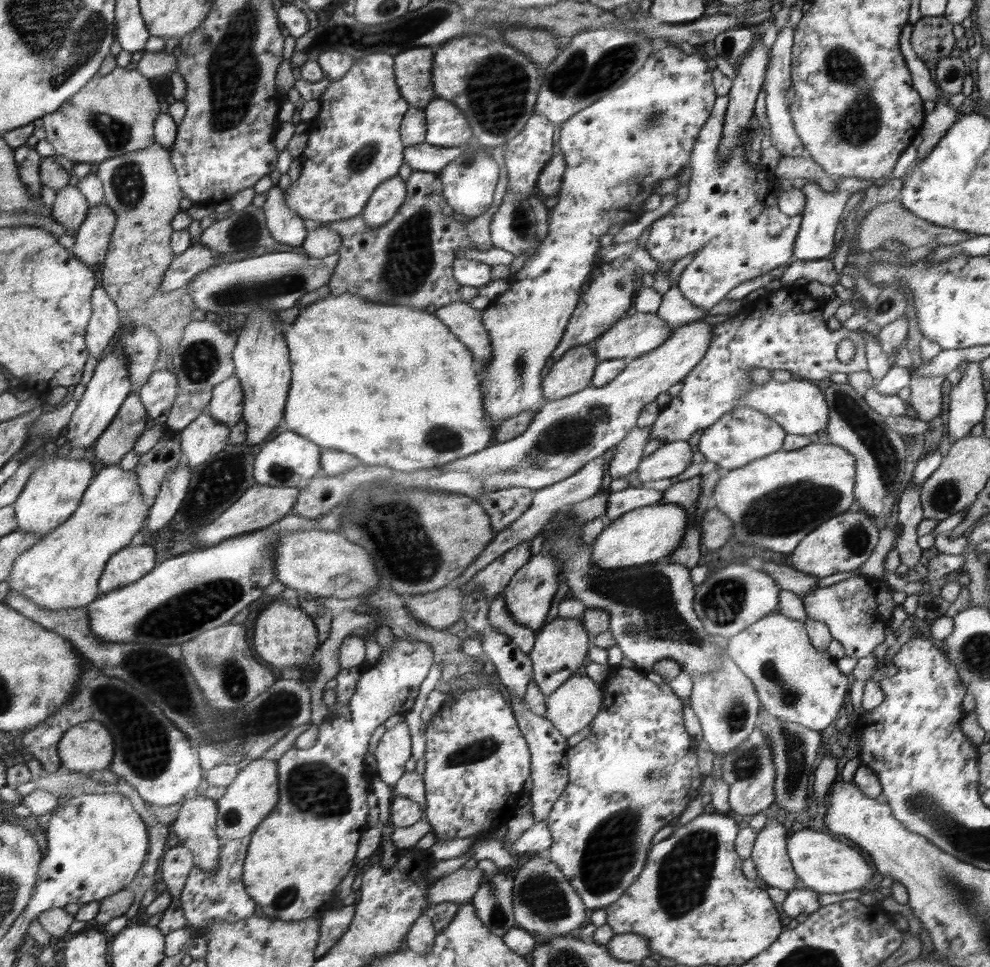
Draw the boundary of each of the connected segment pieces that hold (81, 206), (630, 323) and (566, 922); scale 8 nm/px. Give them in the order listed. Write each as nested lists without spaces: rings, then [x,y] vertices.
[[[70,184],[57,192],[52,215],[55,221],[66,228],[79,230],[88,219],[91,207],[86,194],[79,187]]]
[[[635,312],[627,314],[606,333],[601,334],[595,340],[595,353],[598,355],[598,362],[610,359],[623,359],[626,363],[632,362],[635,358],[651,353],[660,345],[666,343],[674,328],[659,317],[656,313]]]
[[[537,854],[534,858],[530,858],[530,860],[516,869],[512,877],[512,914],[514,914],[516,924],[522,930],[526,930],[530,934],[536,933],[546,940],[556,936],[569,935],[570,931],[581,927],[586,920],[586,908],[582,899],[578,896],[578,892],[567,881],[566,875],[558,868],[558,865],[548,858],[548,854]]]

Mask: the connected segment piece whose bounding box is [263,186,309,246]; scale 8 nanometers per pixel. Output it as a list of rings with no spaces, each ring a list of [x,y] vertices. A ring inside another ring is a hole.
[[[274,186],[267,192],[263,209],[267,229],[274,240],[290,246],[301,246],[309,232],[302,218],[286,204],[282,188]]]

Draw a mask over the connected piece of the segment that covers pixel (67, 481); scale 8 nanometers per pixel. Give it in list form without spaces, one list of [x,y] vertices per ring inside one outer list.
[[[56,456],[48,459],[44,464],[32,475],[30,483],[26,485],[24,493],[15,504],[19,528],[26,532],[35,532],[41,537],[54,532],[75,515],[97,476],[94,462],[90,460]]]

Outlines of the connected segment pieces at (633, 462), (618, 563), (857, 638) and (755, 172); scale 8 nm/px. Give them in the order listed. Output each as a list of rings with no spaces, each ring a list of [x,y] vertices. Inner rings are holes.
[[[636,426],[628,437],[614,448],[611,466],[607,468],[612,479],[623,479],[630,472],[637,470],[643,458],[643,449],[650,442],[650,432],[652,432],[652,427],[640,429],[640,426]]]
[[[656,504],[638,507],[625,512],[614,522],[606,523],[604,530],[592,543],[591,562],[602,570],[635,567],[636,564],[654,564],[680,546],[686,534],[688,516],[679,504]]]
[[[865,573],[864,576],[849,578],[824,588],[818,587],[807,595],[799,595],[803,598],[807,616],[825,622],[831,638],[844,646],[845,656],[859,659],[870,657],[874,646],[884,642],[888,622],[897,607],[892,601],[893,592],[878,574]]]
[[[729,95],[719,96],[715,101],[711,116],[708,117],[702,132],[699,133],[695,148],[691,152],[689,164],[692,168],[692,177],[688,184],[688,197],[686,201],[677,204],[672,211],[650,225],[648,240],[645,244],[647,253],[658,263],[679,260],[687,254],[698,252],[698,255],[681,273],[678,284],[684,298],[690,300],[698,308],[708,311],[720,300],[725,300],[724,296],[732,288],[742,284],[744,280],[755,279],[756,276],[762,276],[782,266],[792,256],[792,248],[795,248],[795,240],[799,234],[800,225],[803,223],[801,215],[788,217],[782,214],[782,211],[778,212],[777,198],[780,194],[778,178],[772,172],[762,169],[759,163],[752,165],[752,162],[748,162],[748,150],[752,150],[752,134],[756,134],[756,129],[744,130],[743,144],[737,146],[737,149],[731,152],[731,156],[722,157],[720,142],[724,139],[729,104]]]

